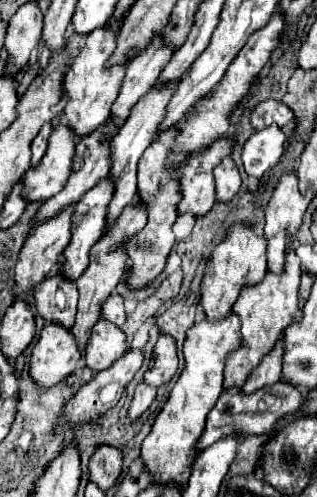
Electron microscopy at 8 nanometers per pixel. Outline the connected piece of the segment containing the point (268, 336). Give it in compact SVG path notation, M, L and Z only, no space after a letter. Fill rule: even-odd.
M292 248L286 256L286 272L282 276L274 276L272 272L266 272L266 278L262 284L256 284L254 288L244 288L234 302L234 314L242 322L242 344L234 356L226 362L226 376L224 376L224 390L242 390L246 384L250 372L260 366L262 358L274 348L274 344L282 338L284 330L300 320L300 310L298 310L298 288L300 288L300 264L298 258L294 256Z

